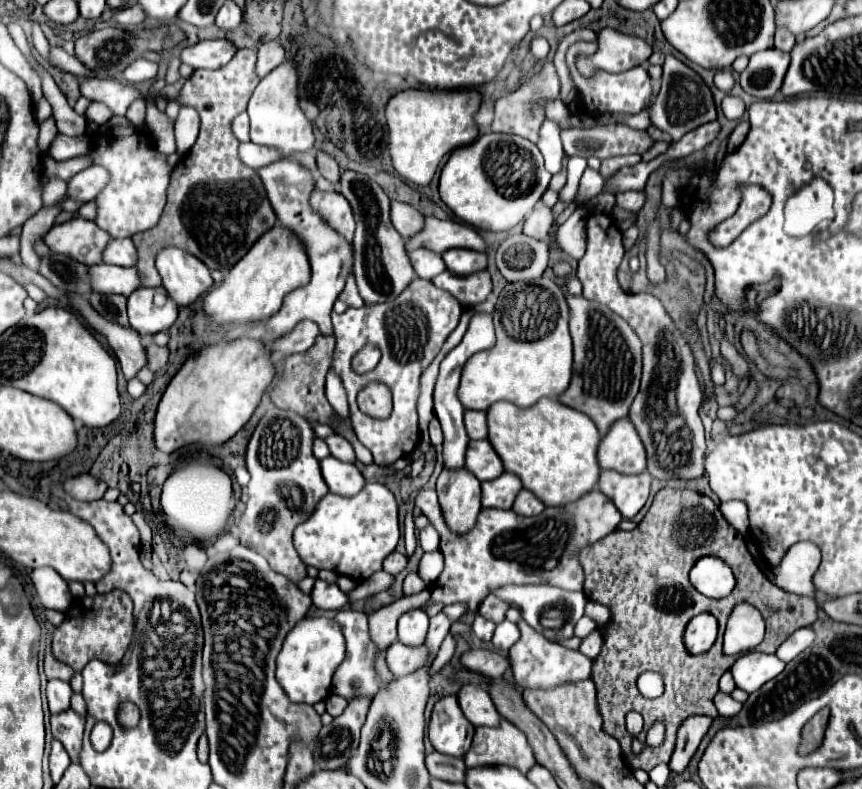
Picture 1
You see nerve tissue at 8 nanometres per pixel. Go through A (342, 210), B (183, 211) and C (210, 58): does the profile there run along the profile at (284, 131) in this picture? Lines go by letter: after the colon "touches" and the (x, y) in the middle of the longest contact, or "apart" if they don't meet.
A: apart
B: touches (251, 94)
C: apart

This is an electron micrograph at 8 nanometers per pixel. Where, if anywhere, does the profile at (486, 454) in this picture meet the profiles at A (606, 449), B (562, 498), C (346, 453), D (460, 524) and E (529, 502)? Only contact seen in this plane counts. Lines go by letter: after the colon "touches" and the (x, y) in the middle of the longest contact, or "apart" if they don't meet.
A: apart
B: touches (497, 453)
C: apart
D: touches (473, 473)
E: apart

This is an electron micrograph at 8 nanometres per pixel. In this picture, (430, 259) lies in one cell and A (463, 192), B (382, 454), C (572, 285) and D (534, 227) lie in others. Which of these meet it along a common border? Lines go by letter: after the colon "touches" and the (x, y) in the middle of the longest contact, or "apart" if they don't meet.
A: apart
B: touches (423, 278)
C: apart
D: apart

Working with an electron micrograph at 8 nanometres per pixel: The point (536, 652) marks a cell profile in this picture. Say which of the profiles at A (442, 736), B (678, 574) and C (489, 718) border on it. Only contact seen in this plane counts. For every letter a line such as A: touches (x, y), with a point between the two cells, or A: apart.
A: apart
B: touches (591, 669)
C: apart

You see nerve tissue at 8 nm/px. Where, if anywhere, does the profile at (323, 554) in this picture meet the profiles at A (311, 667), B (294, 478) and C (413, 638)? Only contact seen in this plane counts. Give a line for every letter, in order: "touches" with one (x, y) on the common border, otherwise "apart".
A: apart
B: touches (297, 526)
C: apart

